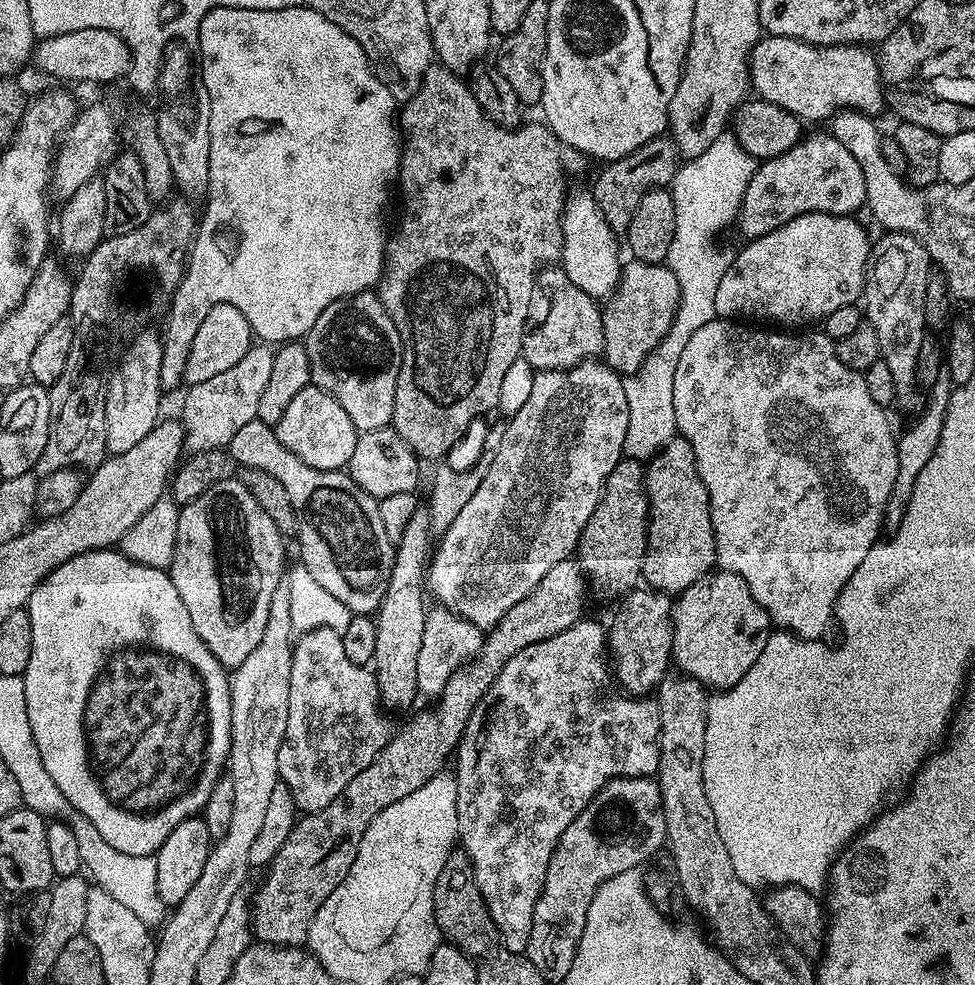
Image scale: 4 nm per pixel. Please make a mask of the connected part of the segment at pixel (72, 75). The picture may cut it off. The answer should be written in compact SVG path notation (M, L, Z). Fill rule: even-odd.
M93 27L43 37L33 51L33 61L44 73L54 78L80 82L112 82L125 77L131 68L131 56L125 40L113 31Z

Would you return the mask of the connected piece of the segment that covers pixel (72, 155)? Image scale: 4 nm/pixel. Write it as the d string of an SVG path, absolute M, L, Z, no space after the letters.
M92 104L89 108L81 107L74 122L64 131L52 162L52 179L50 192L53 197L67 198L78 190L91 176L97 175L108 161L116 155L118 145L118 128L116 116L104 104Z

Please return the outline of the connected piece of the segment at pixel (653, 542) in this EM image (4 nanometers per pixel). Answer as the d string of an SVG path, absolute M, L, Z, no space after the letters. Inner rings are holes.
M673 442L647 461L644 485L648 495L648 549L642 580L658 592L679 594L717 567L708 491L696 469L690 442Z

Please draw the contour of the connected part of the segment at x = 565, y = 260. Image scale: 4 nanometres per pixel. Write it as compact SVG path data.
M591 191L576 192L567 197L564 214L560 217L562 226L562 250L560 260L566 278L578 286L593 300L600 302L612 295L616 283L620 280L620 248L616 245L617 233L610 230L606 218L602 218L602 210L598 210L596 200Z

